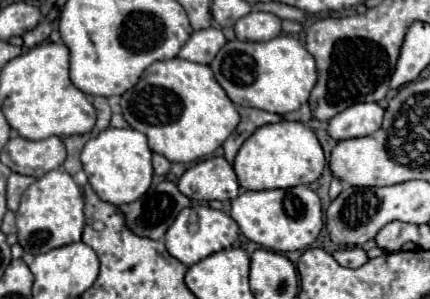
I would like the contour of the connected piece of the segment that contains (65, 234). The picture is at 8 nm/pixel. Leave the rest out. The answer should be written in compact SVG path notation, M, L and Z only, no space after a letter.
M52 170L36 180L26 190L26 198L22 194L20 208L16 212L16 234L18 244L28 254L44 254L48 250L80 242L84 228L84 196L80 186L72 180L68 172Z

